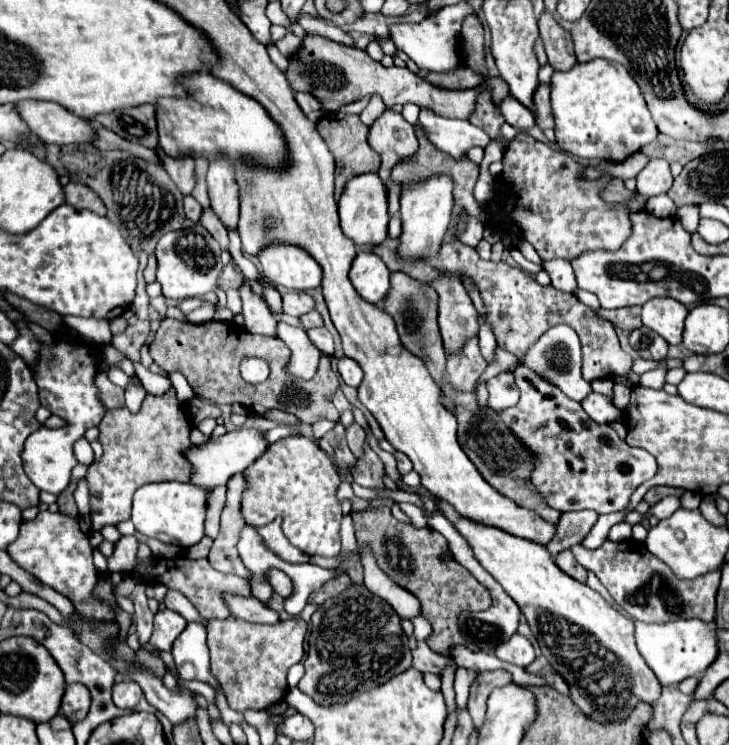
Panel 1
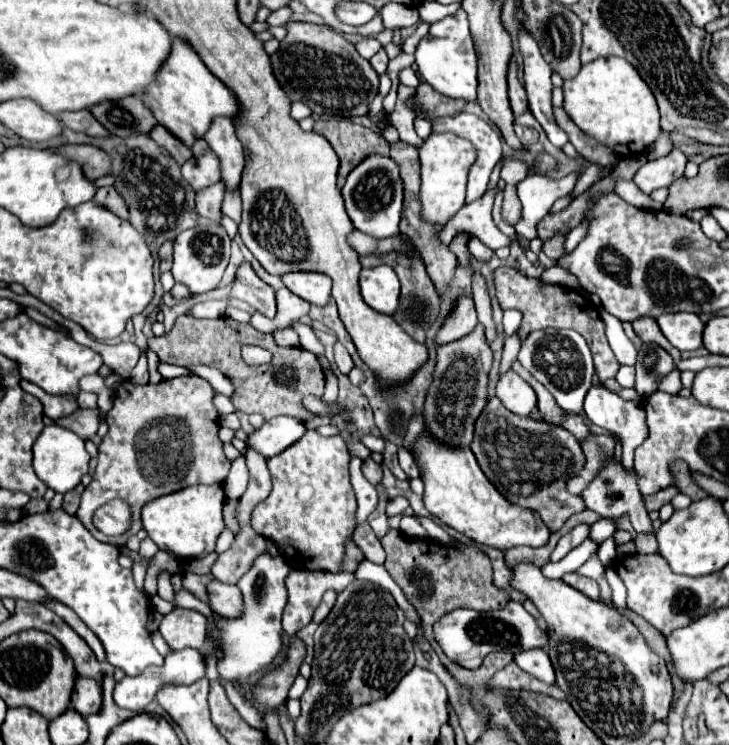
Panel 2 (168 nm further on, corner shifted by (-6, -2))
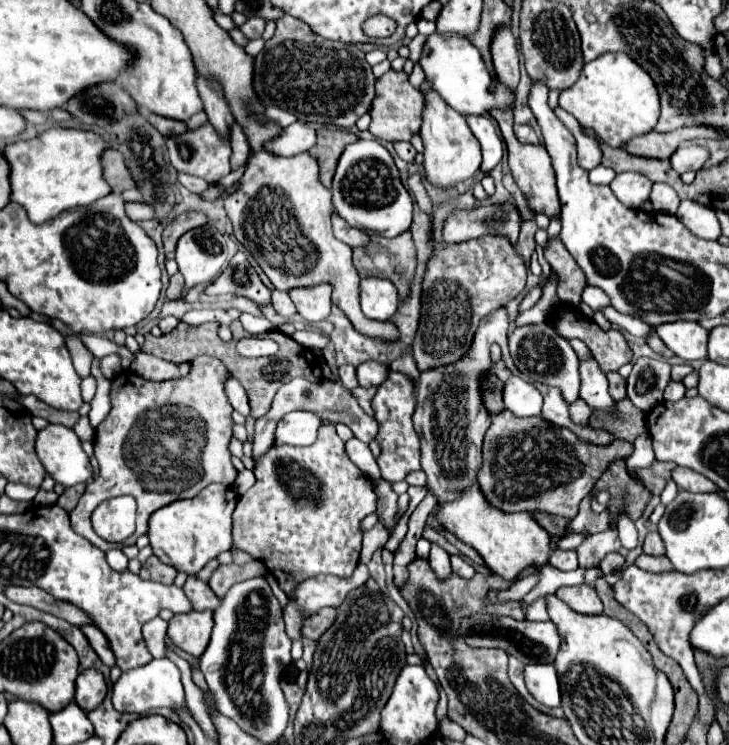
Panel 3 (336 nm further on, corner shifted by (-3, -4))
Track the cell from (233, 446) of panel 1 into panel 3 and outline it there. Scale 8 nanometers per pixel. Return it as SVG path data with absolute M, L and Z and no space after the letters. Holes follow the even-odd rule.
M291 412L287 414L275 434L275 444L291 444L291 446L309 446L317 440L317 430L323 420L313 412Z

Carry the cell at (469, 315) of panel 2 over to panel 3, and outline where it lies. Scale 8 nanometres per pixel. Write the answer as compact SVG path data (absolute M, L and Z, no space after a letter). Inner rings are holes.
M485 236L437 248L427 260L421 284L421 316L413 338L413 358L419 372L459 362L471 348L479 320L521 294L525 280L527 266L507 238Z

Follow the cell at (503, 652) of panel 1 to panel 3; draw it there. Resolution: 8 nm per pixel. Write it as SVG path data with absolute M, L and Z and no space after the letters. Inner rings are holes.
M541 664L525 666L525 684L537 702L549 708L561 706L559 680L553 666L541 666Z

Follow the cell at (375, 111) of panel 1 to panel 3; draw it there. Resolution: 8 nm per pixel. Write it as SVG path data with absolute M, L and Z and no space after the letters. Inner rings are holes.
M395 142L393 146L395 146L397 156L399 156L401 160L405 160L405 162L409 162L409 164L415 160L417 152L415 152L415 148L413 148L409 142Z

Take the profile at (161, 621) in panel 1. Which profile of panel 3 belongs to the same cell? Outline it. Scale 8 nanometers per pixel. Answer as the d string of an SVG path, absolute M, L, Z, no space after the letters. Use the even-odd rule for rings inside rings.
M191 610L185 614L175 614L169 622L167 634L181 650L199 658L209 644L213 624L215 622L211 610L203 610L203 612Z

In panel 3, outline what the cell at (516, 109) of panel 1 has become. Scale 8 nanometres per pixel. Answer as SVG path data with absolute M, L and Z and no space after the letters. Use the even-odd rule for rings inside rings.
M499 26L491 38L491 62L507 86L517 88L519 84L519 52L515 46L515 36L509 26Z

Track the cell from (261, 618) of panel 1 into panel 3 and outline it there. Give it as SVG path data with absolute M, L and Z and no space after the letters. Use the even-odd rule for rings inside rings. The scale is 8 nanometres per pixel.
M195 576L187 578L187 582L183 586L183 592L191 600L193 610L215 610L221 604L221 600L213 594L213 590L209 588L209 584L201 582Z

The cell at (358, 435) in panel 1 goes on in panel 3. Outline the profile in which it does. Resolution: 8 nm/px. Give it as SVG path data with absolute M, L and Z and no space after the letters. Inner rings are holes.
M375 480L375 494L377 494L377 516L391 534L395 528L395 516L399 510L397 494L391 490L391 484L385 480Z

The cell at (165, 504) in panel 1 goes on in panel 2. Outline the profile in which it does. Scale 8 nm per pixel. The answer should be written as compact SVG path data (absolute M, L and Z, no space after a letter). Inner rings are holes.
M220 484L188 486L146 502L142 508L142 526L160 550L172 552L178 558L202 558L214 552L216 538L224 528L222 506L224 488Z

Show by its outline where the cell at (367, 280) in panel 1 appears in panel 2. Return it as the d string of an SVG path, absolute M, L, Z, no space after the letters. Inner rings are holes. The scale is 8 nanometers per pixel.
M382 264L376 268L364 268L360 272L360 292L370 308L382 314L394 314L398 306L400 282L390 266Z

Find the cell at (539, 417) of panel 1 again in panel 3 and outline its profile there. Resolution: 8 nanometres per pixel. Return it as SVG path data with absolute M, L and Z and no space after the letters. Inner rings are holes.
M653 532L653 534L649 534L649 536L645 538L643 550L645 550L645 554L649 554L649 556L665 556L665 546L663 546L663 540L661 540L661 536L659 536L657 532Z

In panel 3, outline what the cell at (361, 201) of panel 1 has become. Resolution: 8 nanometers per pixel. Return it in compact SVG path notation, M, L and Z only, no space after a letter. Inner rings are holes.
M357 140L345 146L333 176L333 208L365 234L395 238L411 226L413 200L399 180L399 170L379 140Z

